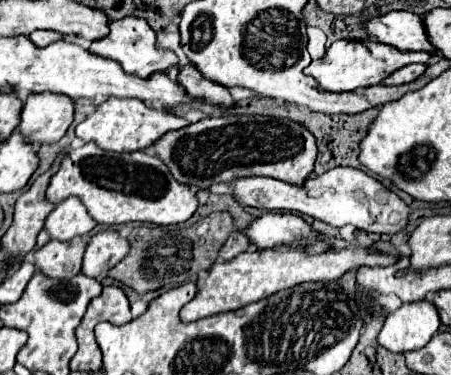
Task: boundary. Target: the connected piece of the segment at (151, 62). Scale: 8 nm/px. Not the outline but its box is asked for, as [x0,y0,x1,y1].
[89,16,177,78]

